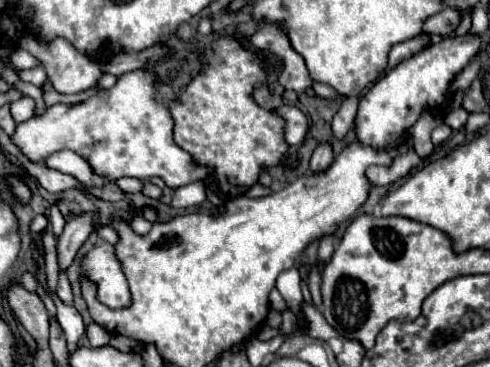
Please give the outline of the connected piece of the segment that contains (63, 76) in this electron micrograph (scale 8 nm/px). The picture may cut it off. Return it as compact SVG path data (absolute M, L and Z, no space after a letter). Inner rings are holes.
M21 37L21 39L17 41L17 45L19 45L21 49L25 49L25 51L29 51L31 55L35 55L35 57L43 63L43 67L45 67L45 71L47 71L47 77L49 77L49 81L51 81L51 85L53 85L53 89L55 89L57 93L71 95L71 93L85 91L85 89L97 85L97 81L99 81L101 75L103 75L99 63L97 63L95 59L91 59L91 57L87 57L87 55L81 55L81 53L75 51L75 47L73 47L71 43L67 43L65 39L53 39L49 45L41 45L41 43L35 41L35 39Z

